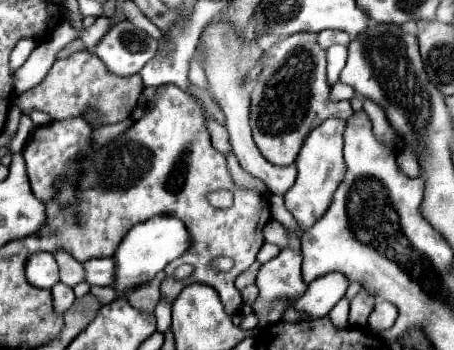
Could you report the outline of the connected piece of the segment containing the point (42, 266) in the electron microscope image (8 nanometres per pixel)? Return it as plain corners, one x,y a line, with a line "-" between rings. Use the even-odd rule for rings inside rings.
38,252
33,254
26,261
24,271
26,271
28,283
34,287
50,289
58,283
58,263
52,253

